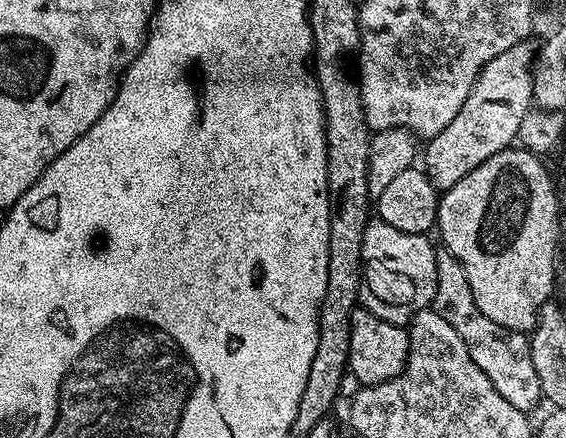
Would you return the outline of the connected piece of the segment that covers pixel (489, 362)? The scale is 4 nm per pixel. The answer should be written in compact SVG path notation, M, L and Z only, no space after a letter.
M441 249L437 253L437 292L432 306L463 337L463 345L467 345L467 353L471 353L471 361L487 373L487 381L499 389L499 395L511 401L515 409L533 413L537 402L542 402L539 373L535 373L535 361L531 357L530 336L523 331L512 331L503 325L495 325L491 317L487 317L475 305L475 297L471 293L471 285L467 281L467 269L449 251Z

